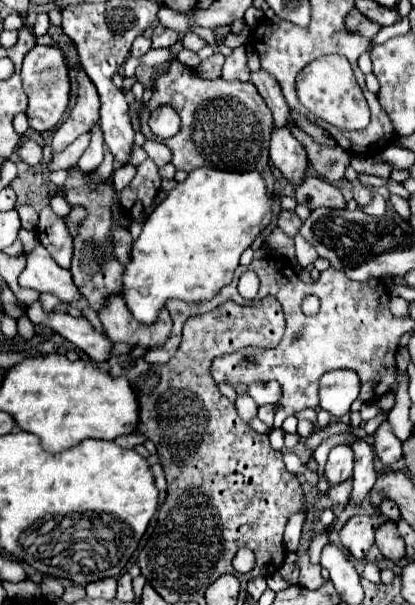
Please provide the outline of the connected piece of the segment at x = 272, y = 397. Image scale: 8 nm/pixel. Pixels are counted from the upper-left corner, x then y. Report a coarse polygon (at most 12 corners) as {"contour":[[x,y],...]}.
{"contour":[[255,383],[247,393],[257,405],[277,403],[281,385]]}

